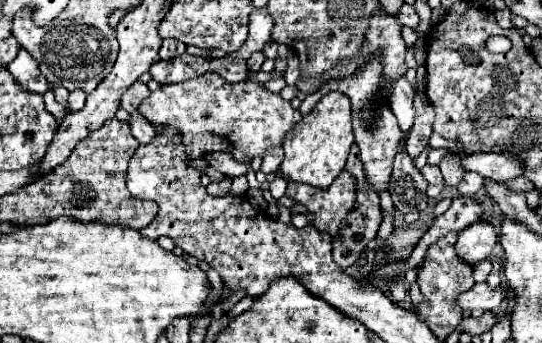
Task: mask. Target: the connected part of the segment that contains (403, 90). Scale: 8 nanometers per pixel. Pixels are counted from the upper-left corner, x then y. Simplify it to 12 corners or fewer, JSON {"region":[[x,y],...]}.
{"region":[[405,77],[391,83],[389,105],[403,135],[413,125],[413,89]]}

